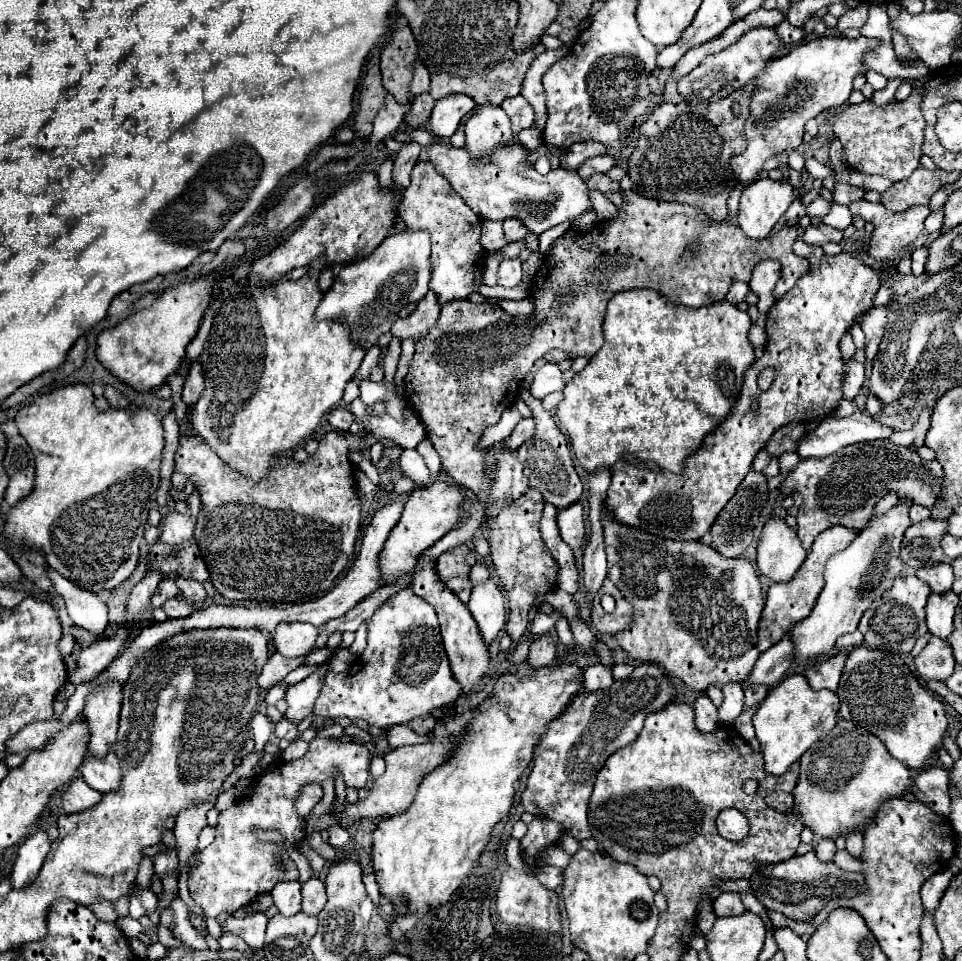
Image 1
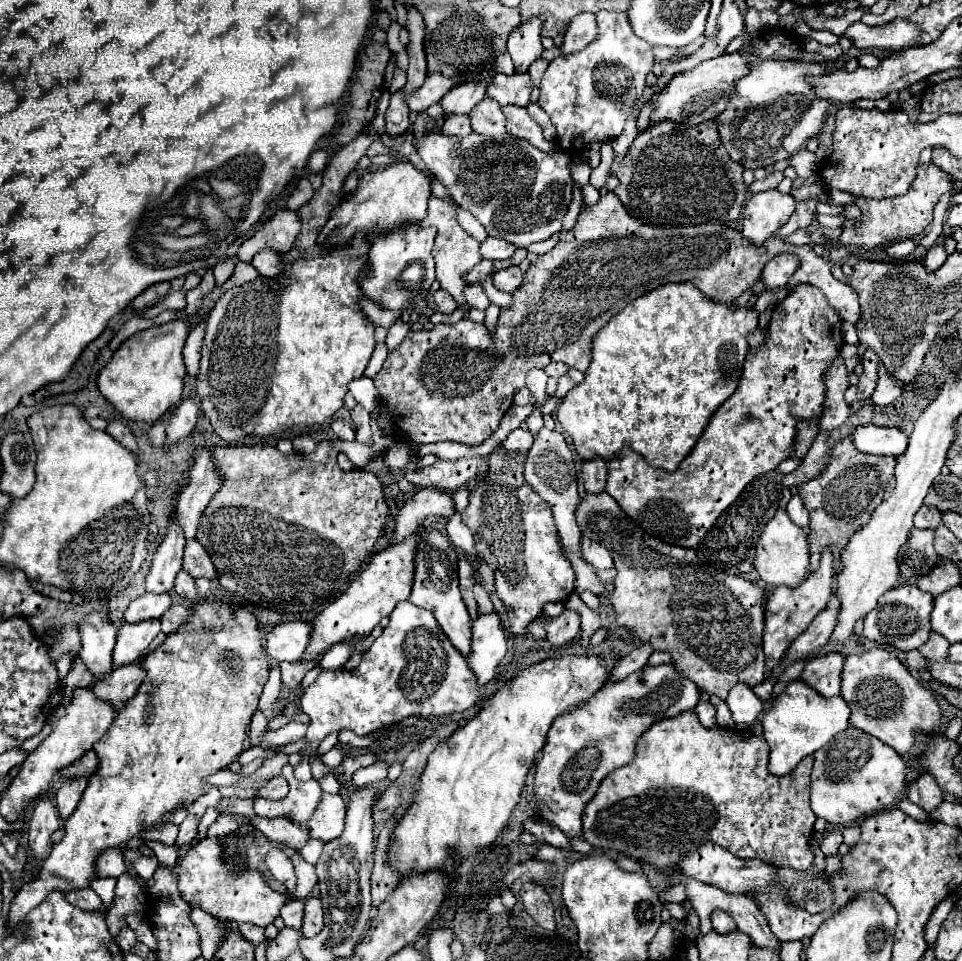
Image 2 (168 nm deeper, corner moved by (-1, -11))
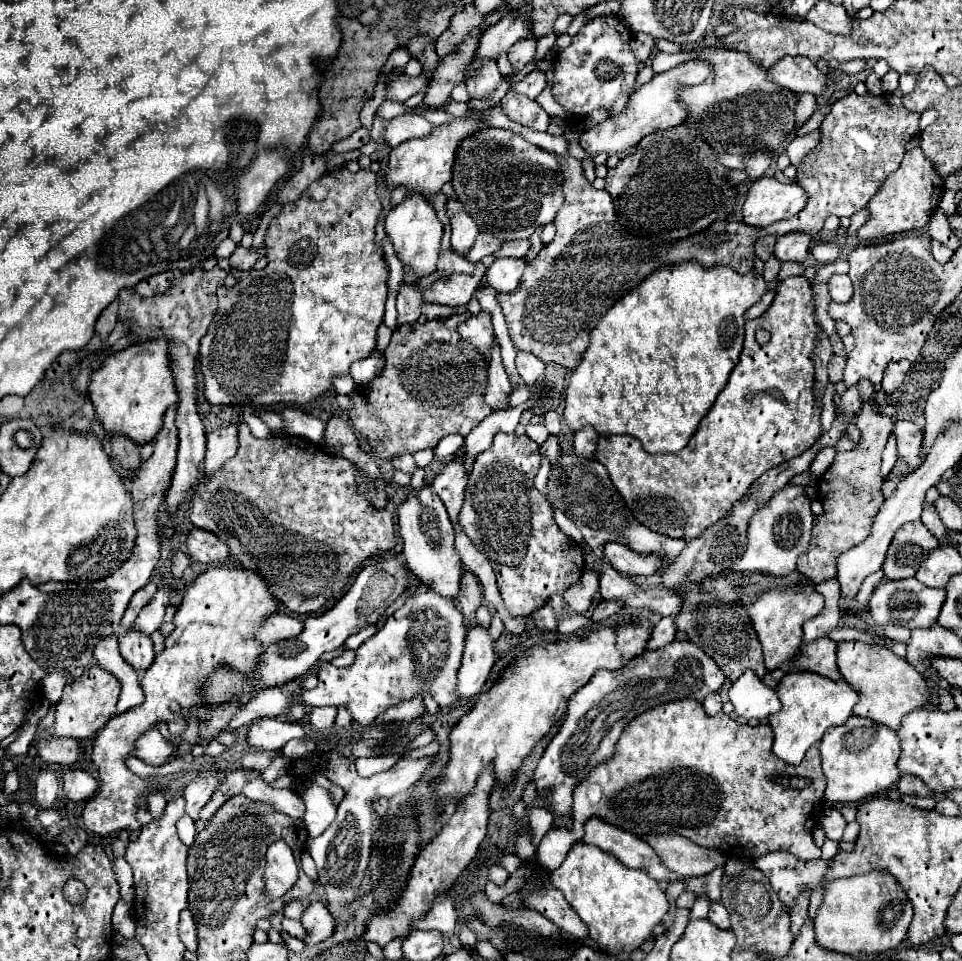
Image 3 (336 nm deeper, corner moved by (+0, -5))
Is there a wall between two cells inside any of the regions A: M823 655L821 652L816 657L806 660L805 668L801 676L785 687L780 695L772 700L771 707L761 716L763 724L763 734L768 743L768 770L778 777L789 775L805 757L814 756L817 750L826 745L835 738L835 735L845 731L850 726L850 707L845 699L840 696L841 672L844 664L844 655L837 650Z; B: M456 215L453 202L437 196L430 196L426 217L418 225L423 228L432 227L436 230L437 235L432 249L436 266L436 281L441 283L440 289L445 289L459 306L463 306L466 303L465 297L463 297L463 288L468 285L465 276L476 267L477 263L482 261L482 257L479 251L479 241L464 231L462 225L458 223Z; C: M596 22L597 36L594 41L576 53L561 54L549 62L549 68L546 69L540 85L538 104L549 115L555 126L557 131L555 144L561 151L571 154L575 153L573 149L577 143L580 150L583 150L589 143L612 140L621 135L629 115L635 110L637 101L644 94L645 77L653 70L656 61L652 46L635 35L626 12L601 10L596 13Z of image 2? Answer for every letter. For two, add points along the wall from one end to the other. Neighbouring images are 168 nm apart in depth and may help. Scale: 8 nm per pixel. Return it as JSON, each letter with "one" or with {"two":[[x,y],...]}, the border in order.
{"A":{"two":[[800,678],[826,697],[839,696]]},"B":"one","C":"one"}

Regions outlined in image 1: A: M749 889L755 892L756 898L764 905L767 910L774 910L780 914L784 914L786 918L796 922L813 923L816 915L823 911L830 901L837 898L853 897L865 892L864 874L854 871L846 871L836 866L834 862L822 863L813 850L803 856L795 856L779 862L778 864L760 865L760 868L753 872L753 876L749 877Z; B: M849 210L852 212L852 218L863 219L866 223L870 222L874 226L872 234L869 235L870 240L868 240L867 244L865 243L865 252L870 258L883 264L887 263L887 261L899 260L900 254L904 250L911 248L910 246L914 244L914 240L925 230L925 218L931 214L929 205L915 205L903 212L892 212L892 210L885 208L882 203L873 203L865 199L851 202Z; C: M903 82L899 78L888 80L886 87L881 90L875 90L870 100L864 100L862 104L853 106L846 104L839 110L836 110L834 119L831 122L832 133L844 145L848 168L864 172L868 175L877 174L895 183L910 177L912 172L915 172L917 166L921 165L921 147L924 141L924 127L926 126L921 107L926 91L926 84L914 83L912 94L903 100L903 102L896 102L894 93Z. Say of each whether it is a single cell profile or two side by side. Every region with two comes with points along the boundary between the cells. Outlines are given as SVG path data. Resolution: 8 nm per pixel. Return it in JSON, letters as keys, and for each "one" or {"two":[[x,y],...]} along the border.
{"A":"one","B":"one","C":{"two":[[870,100],[876,105],[884,105],[894,101]]}}

